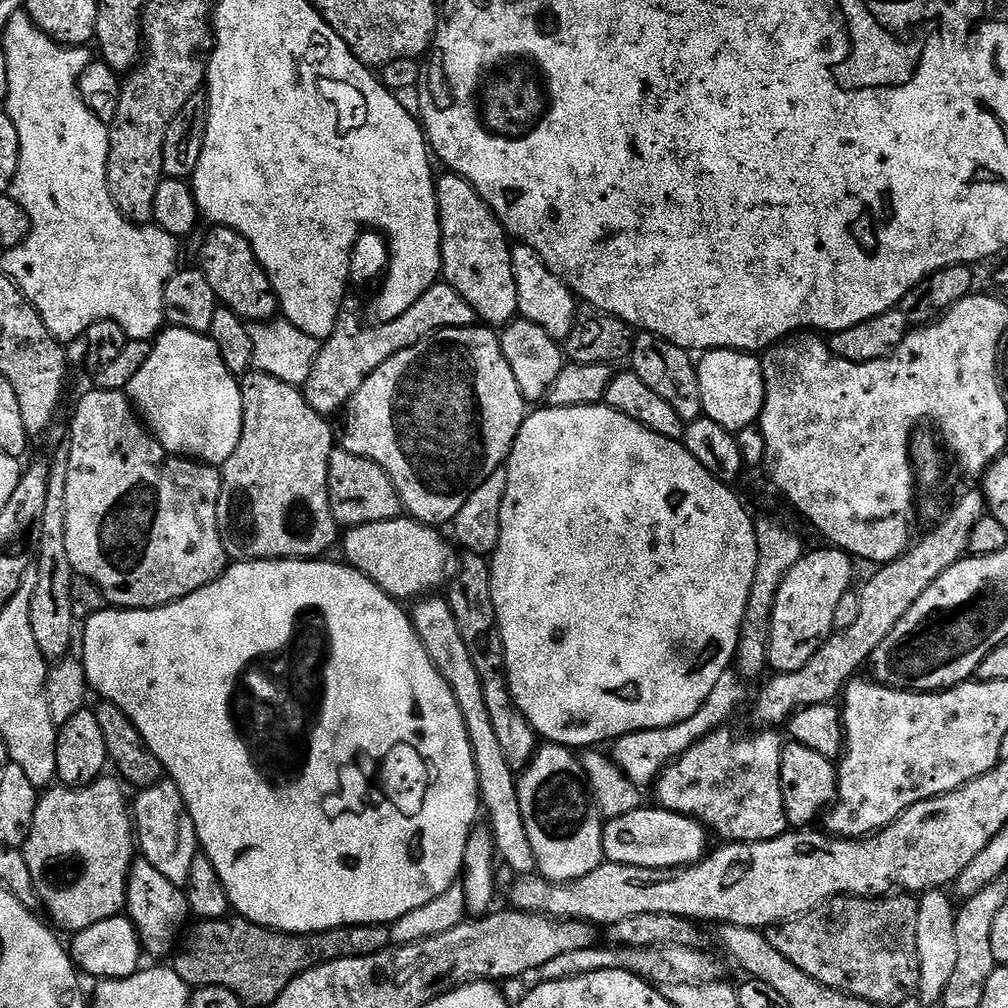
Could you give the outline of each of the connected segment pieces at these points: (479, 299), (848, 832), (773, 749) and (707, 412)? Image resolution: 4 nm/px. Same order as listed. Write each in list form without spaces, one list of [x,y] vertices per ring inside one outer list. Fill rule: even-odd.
[[[455,174],[441,175],[436,181],[436,205],[440,215],[440,262],[443,279],[471,306],[473,313],[480,316],[485,325],[503,326],[511,324],[518,316],[518,290],[514,286],[512,248],[510,237],[500,225],[500,219],[478,194],[478,190],[466,178]]]
[[[872,682],[868,698],[842,702],[845,745],[837,767],[836,798],[822,817],[823,827],[836,837],[869,837],[887,827],[916,803],[946,795],[964,785],[964,718],[960,720],[958,689],[949,686],[935,692],[917,692]]]
[[[731,727],[716,729],[704,740],[699,740],[686,754],[677,760],[671,760],[666,769],[668,776],[669,812],[677,812],[699,820],[713,837],[721,836],[721,841],[733,844],[746,842],[766,842],[770,838],[778,838],[783,832],[789,831],[790,825],[786,818],[786,810],[782,806],[782,750],[785,741],[780,740],[779,731],[760,730],[753,736],[735,736]]]
[[[713,348],[703,353],[695,365],[698,386],[702,390],[704,416],[712,419],[726,431],[740,434],[743,428],[757,423],[764,409],[764,365],[759,355],[736,352],[732,348]]]

